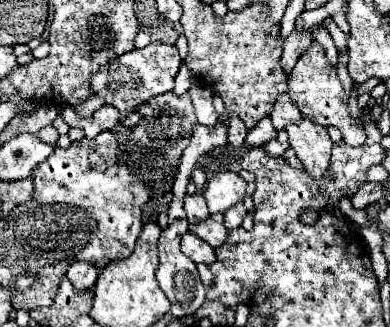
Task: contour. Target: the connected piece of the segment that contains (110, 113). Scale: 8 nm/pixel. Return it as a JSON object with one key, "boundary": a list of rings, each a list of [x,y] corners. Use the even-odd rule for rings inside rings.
{"boundary":[[[66,105],[62,109],[62,117],[64,121],[70,125],[70,127],[80,127],[84,129],[86,137],[88,139],[96,139],[96,135],[104,133],[104,131],[112,131],[118,123],[120,123],[120,111],[116,111],[116,107],[112,105],[106,105],[106,107],[100,107],[94,115],[90,117],[78,117],[74,113],[74,109],[70,105]]]}

